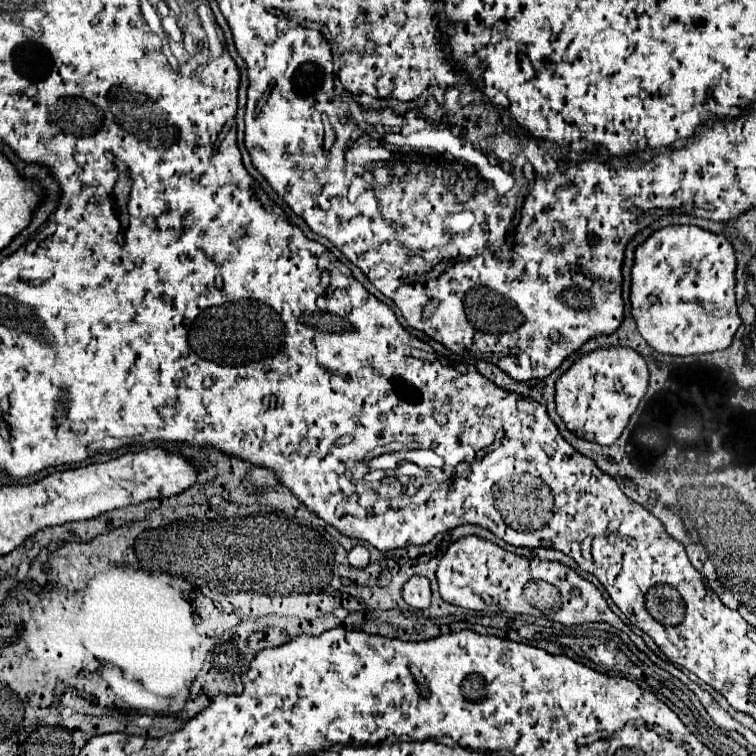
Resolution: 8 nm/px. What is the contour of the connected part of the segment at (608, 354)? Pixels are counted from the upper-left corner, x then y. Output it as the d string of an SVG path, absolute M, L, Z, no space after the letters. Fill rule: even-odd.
M602 347L602 349L590 351L590 353L582 355L582 357L578 357L570 365L570 369L566 373L562 373L562 377L556 381L556 408L558 415L562 417L566 427L572 433L576 433L578 437L582 437L586 441L598 439L600 445L612 445L622 435L622 431L628 425L632 413L636 411L640 399L646 395L648 383L650 383L648 365L646 365L644 357L638 351L634 351L632 347ZM584 413L592 415L592 417L582 419Z

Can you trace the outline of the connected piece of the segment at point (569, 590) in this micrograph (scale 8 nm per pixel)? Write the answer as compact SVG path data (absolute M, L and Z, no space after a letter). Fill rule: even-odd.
M476 535L462 537L448 547L444 557L440 559L436 577L438 577L438 589L440 589L442 599L446 603L452 603L452 605L458 605L464 609L482 611L484 605L488 607L488 599L490 599L494 605L502 607L504 611L524 613L524 615L532 615L532 617L544 617L544 619L552 619L552 621L564 623L564 625L602 621L602 623L612 623L616 627L616 621L620 621L620 617L608 607L602 593L588 579L580 577L570 567L566 567L558 561L542 561L538 557L514 555L510 551L504 551L496 543L490 543L490 541L480 539Z

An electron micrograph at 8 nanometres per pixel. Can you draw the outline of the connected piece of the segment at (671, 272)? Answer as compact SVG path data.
M668 225L634 251L630 303L640 335L660 353L702 355L732 343L740 317L734 297L734 249L724 235L696 225Z

